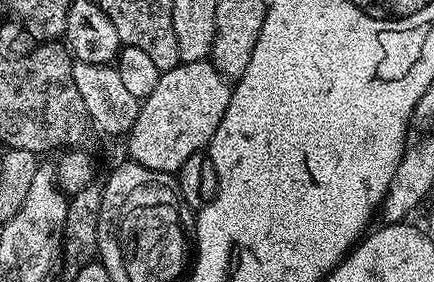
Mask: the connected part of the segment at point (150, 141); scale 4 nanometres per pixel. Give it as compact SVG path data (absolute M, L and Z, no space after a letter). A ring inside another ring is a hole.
M209 60L179 63L171 70L162 72L159 82L155 82L155 90L151 90L147 99L141 101L139 118L135 118L135 126L127 134L128 159L139 166L147 166L147 170L176 174L191 154L208 149L209 139L215 130L219 130L219 122L223 122L232 93L230 81Z

